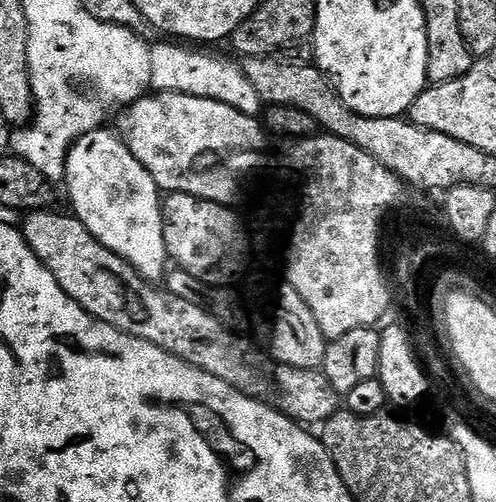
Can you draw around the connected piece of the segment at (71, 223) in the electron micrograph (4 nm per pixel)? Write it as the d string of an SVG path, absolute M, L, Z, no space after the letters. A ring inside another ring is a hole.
M32 211L22 224L23 235L34 255L58 279L62 291L90 316L146 339L146 343L160 345L168 353L222 378L247 397L262 401L305 426L312 427L315 421L323 423L341 408L341 398L323 372L295 369L274 360L263 348L255 349L246 338L231 333L229 326L203 304L179 298L167 288L145 281L134 266L102 247L75 215L50 212L54 211Z

